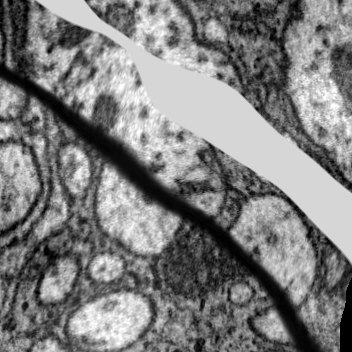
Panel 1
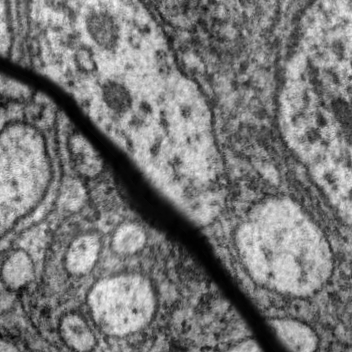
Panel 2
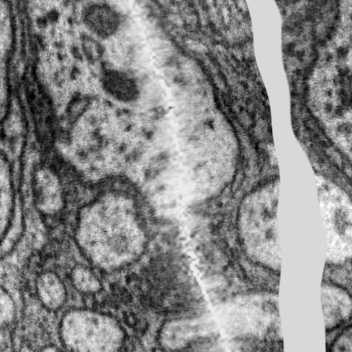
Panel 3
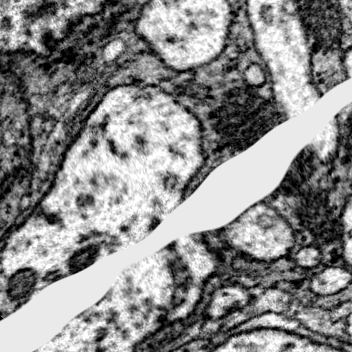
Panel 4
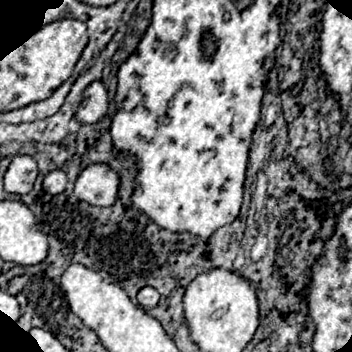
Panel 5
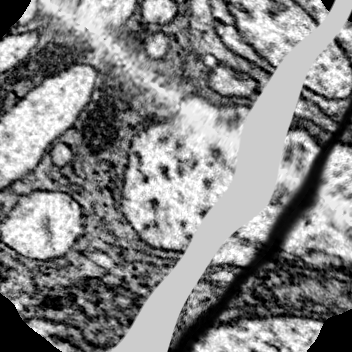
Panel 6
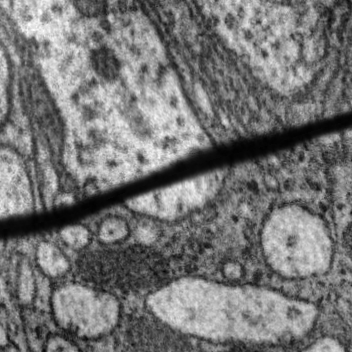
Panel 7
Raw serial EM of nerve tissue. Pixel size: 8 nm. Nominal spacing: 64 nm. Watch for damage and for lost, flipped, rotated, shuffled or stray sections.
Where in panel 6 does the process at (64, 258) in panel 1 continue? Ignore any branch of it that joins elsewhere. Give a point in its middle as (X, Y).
(157, 8)

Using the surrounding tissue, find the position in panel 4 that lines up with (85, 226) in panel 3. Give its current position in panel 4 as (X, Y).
(251, 259)

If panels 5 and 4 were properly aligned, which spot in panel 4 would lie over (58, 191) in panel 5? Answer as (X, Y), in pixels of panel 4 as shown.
(310, 252)

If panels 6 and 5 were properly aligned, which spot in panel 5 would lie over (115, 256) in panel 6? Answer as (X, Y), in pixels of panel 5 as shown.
(247, 245)

